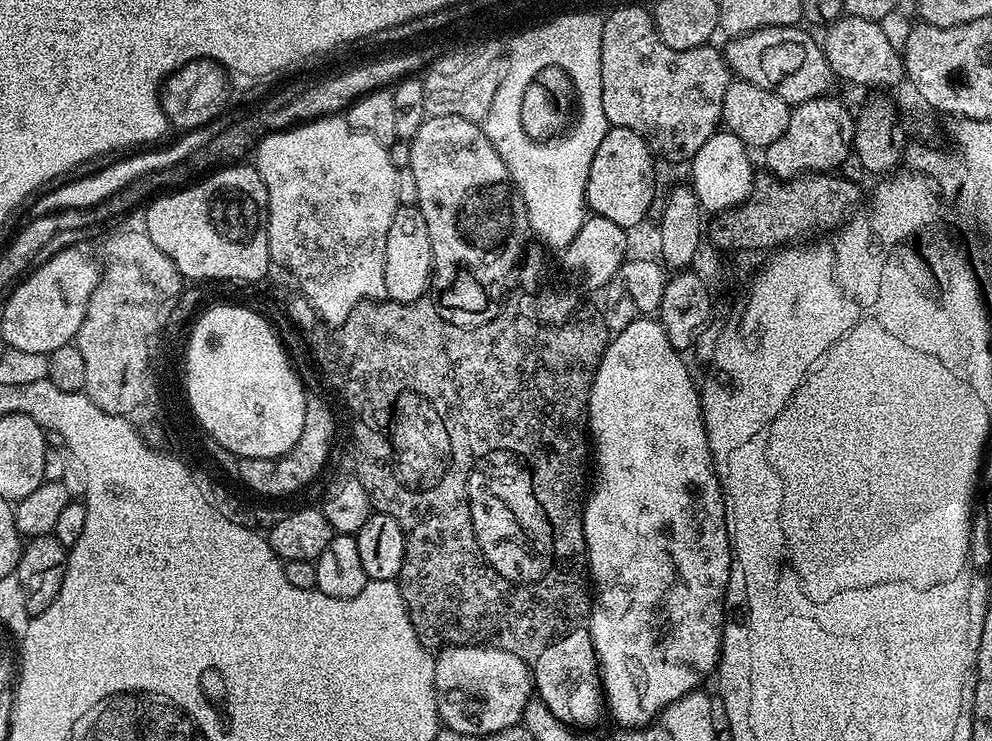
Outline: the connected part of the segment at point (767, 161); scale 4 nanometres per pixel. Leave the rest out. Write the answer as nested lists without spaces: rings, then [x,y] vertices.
[[[829,94],[810,98],[792,108],[786,134],[762,152],[764,164],[768,167],[765,169],[776,179],[787,182],[805,174],[831,173],[839,169],[847,156],[853,155],[854,116],[853,113],[848,113],[848,108],[842,101],[835,100],[834,97],[835,95]]]

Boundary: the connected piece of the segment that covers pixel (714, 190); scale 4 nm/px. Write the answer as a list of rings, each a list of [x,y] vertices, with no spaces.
[[[717,130],[709,140],[702,142],[690,161],[690,186],[705,213],[726,212],[729,208],[744,203],[752,195],[754,175],[752,176],[752,164],[748,161],[748,155],[750,152],[745,144],[727,130]]]

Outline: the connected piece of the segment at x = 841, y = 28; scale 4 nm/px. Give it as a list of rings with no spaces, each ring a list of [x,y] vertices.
[[[844,14],[839,20],[827,25],[825,32],[828,33],[824,40],[822,36],[824,57],[837,81],[849,80],[864,88],[892,88],[895,84],[905,83],[902,52],[890,46],[877,21]]]

